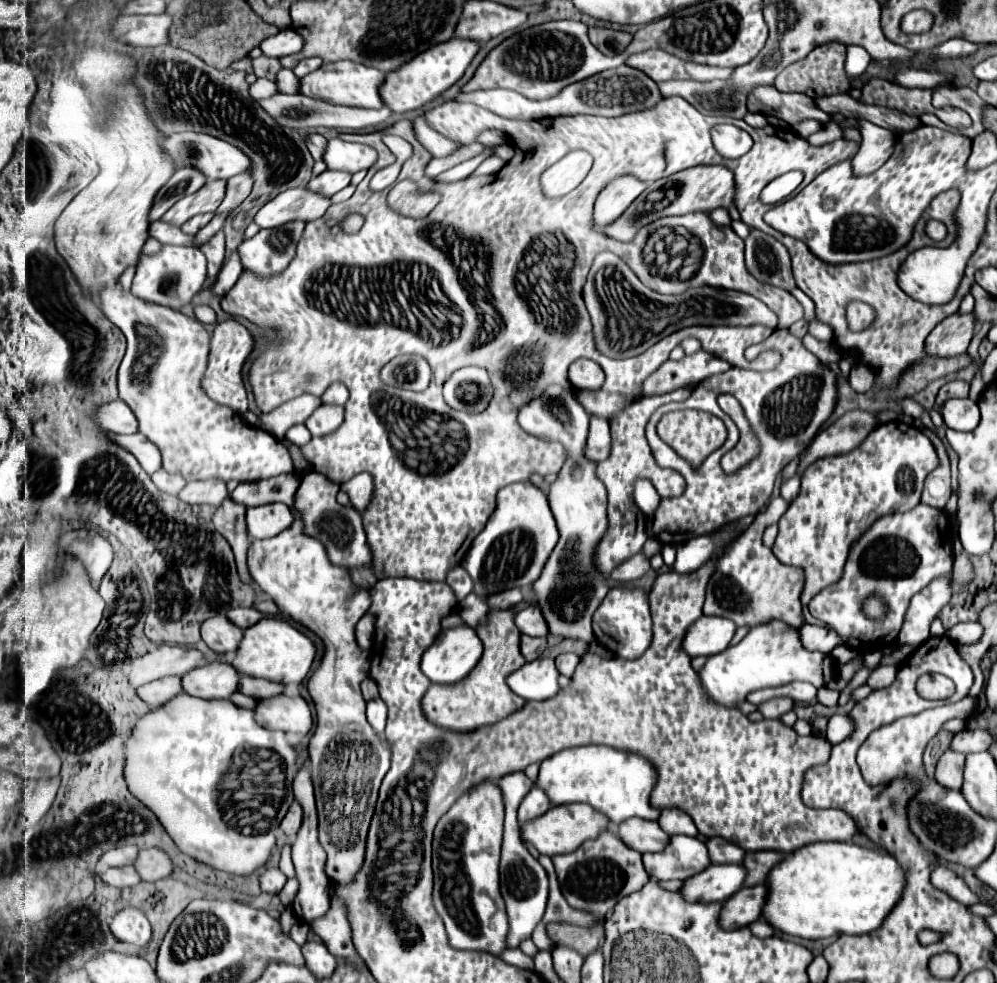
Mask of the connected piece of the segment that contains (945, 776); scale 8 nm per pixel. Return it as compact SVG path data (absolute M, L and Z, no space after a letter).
M946 751L938 765L936 765L936 781L948 789L960 789L962 787L962 769L964 769L964 755L956 751Z

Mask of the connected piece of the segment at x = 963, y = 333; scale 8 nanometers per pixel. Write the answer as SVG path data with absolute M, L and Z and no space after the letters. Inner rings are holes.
M954 313L946 317L926 337L926 353L934 359L958 357L966 353L970 339L974 335L974 325L976 325L976 319L972 313L968 315Z

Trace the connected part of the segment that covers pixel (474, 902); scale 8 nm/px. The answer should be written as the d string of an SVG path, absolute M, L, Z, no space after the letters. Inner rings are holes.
M494 781L480 783L480 787L472 787L466 791L448 811L440 817L434 829L432 841L432 869L434 869L434 905L440 917L444 919L448 943L454 949L474 949L486 951L490 955L500 955L506 949L508 935L508 919L506 905L500 895L500 843L502 843L502 823L504 823L504 807L502 807L502 791Z

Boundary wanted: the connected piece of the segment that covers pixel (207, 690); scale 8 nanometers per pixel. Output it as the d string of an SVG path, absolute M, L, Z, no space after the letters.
M208 663L182 677L182 689L202 699L228 699L238 689L238 673L228 663Z

